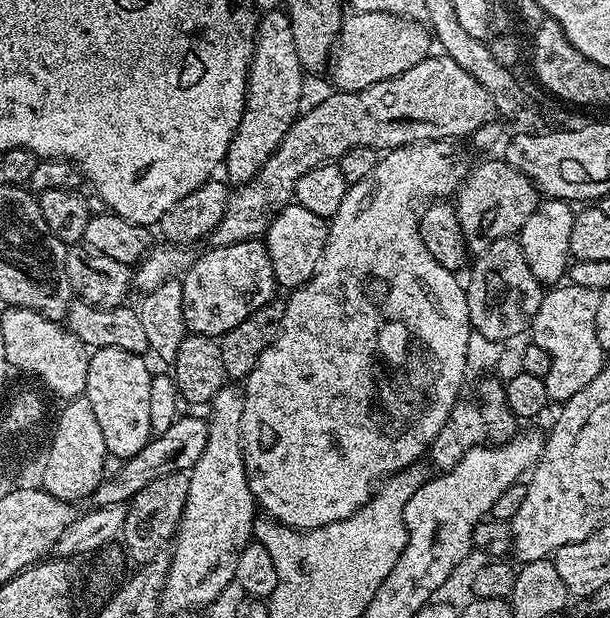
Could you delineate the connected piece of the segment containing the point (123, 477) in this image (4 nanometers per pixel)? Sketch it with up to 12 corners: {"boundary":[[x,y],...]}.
{"boundary":[[178,417],[89,495],[128,503],[158,476],[188,472],[207,448],[204,417]]}

